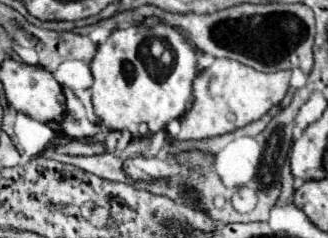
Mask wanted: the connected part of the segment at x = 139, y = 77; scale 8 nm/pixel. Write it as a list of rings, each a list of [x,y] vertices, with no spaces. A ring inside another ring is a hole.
[[[159,23],[155,27],[127,27],[115,29],[91,61],[93,73],[93,109],[101,125],[109,131],[127,131],[133,139],[151,137],[157,131],[165,131],[171,119],[181,119],[191,103],[191,85],[197,77],[197,55],[191,45],[173,27]],[[173,31],[173,35],[171,35]],[[163,35],[163,37],[157,37]],[[161,39],[165,45],[165,55],[155,59],[151,55],[151,43]],[[139,125],[147,125],[147,133],[139,133]]]

